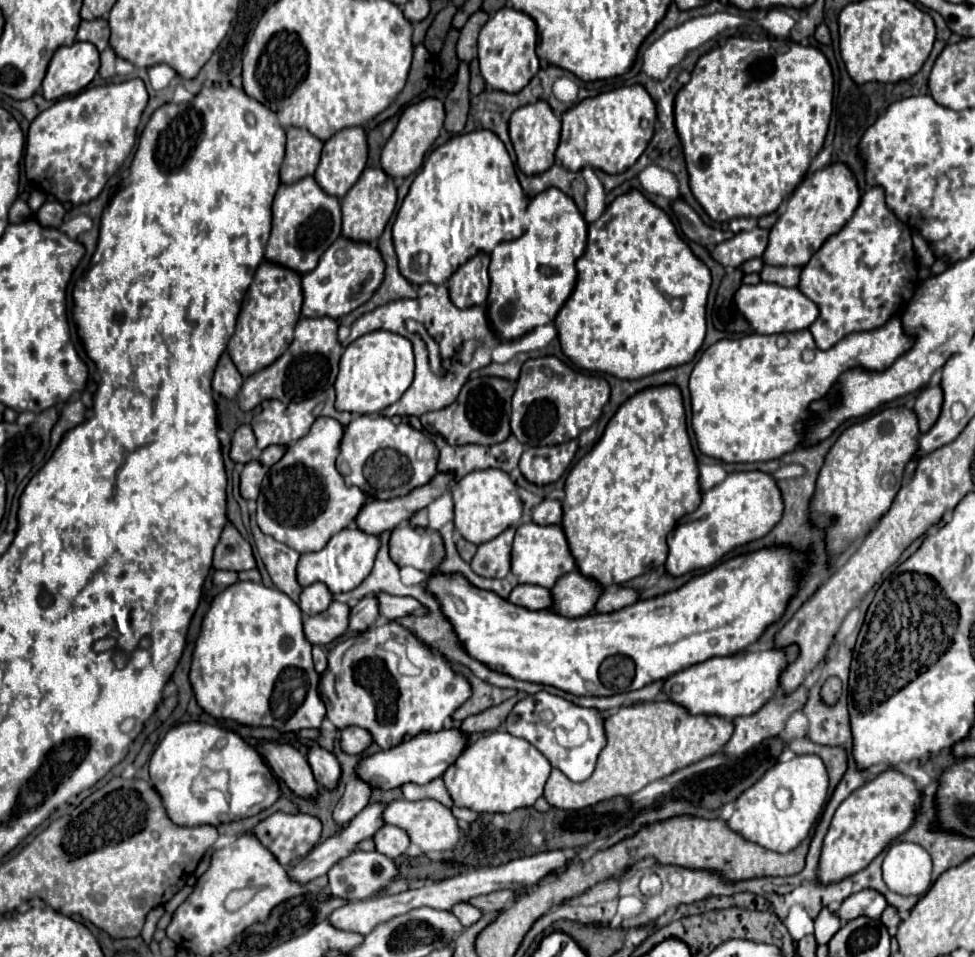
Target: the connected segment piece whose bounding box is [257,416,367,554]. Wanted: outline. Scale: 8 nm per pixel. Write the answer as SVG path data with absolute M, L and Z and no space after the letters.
M317 418L309 434L287 446L285 456L269 468L269 484L257 498L257 524L263 534L271 534L299 554L321 550L333 534L351 526L367 504L367 496L347 486L335 468L343 426L335 418Z

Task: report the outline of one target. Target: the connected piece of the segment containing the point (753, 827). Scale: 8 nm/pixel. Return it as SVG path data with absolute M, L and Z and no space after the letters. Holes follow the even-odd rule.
M815 754L795 756L787 762L775 764L769 772L765 772L765 776L757 784L753 784L737 798L735 812L727 820L727 826L745 840L755 842L763 848L775 852L789 852L807 838L825 800L827 800L827 770L823 760ZM779 788L787 788L791 792L791 806L785 810L779 810L773 802L773 794Z

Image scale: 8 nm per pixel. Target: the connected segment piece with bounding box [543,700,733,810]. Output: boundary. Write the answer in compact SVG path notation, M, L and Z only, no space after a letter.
M661 700L619 708L607 716L605 732L607 746L599 754L597 768L591 778L575 784L561 770L551 770L543 794L551 806L561 810L581 810L615 796L631 796L653 780L661 780L721 752L721 746L725 746L733 736L733 722L717 714L695 716L671 700Z

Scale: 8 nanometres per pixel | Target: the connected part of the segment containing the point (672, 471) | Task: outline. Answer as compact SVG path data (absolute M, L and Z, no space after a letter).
M675 384L653 386L637 392L619 406L609 420L601 440L585 454L565 480L563 530L577 560L579 572L593 576L601 586L623 584L641 576L647 568L657 568L667 560L667 534L677 520L701 504L699 464L693 454L685 422L681 390Z

